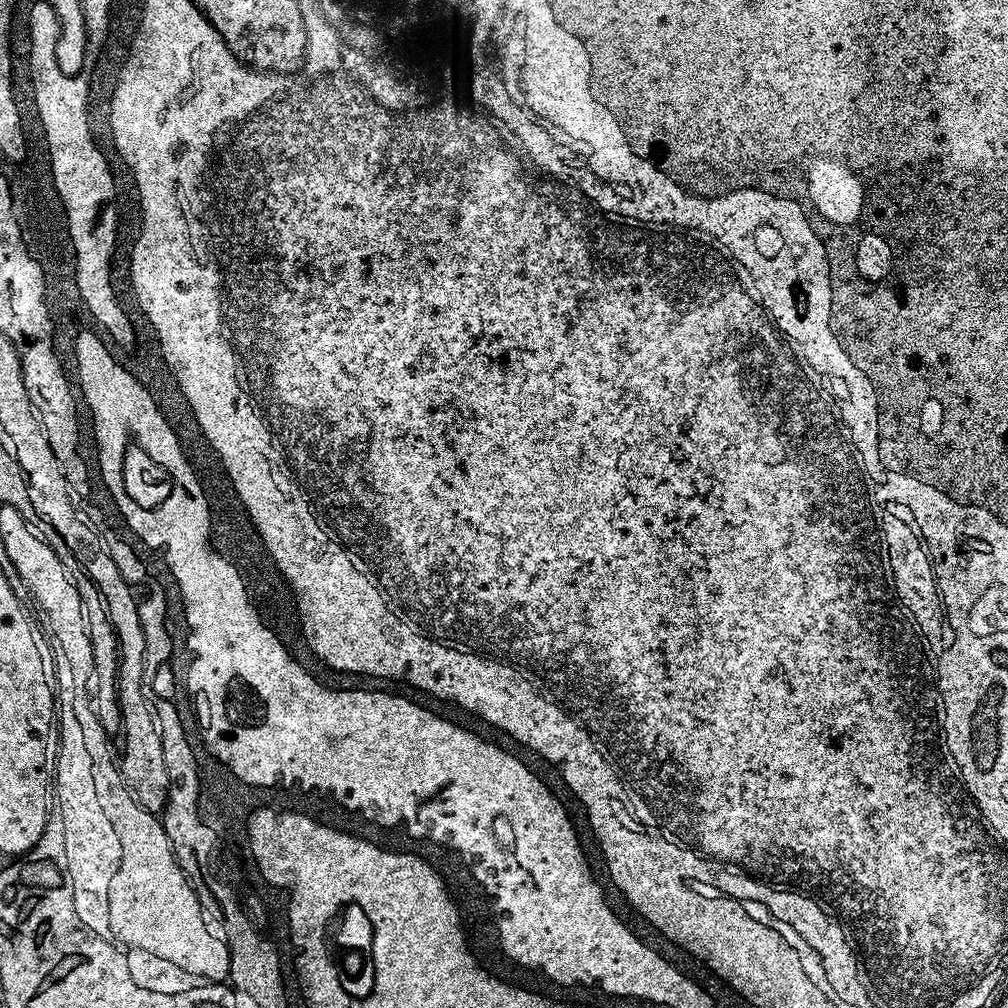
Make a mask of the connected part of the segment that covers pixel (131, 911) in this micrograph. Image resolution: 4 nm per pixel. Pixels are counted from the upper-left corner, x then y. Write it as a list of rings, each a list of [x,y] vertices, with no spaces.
[[[64,696],[58,700],[58,724],[64,730],[78,730],[79,743],[94,758],[96,793],[110,810],[121,842],[122,872],[111,887],[112,925],[124,940],[152,949],[160,956],[200,972],[209,982],[224,982],[230,976],[230,954],[219,935],[212,936],[200,909],[197,889],[179,870],[174,860],[161,817],[147,812],[124,786],[117,761],[108,745],[108,732],[92,709],[88,696]]]

